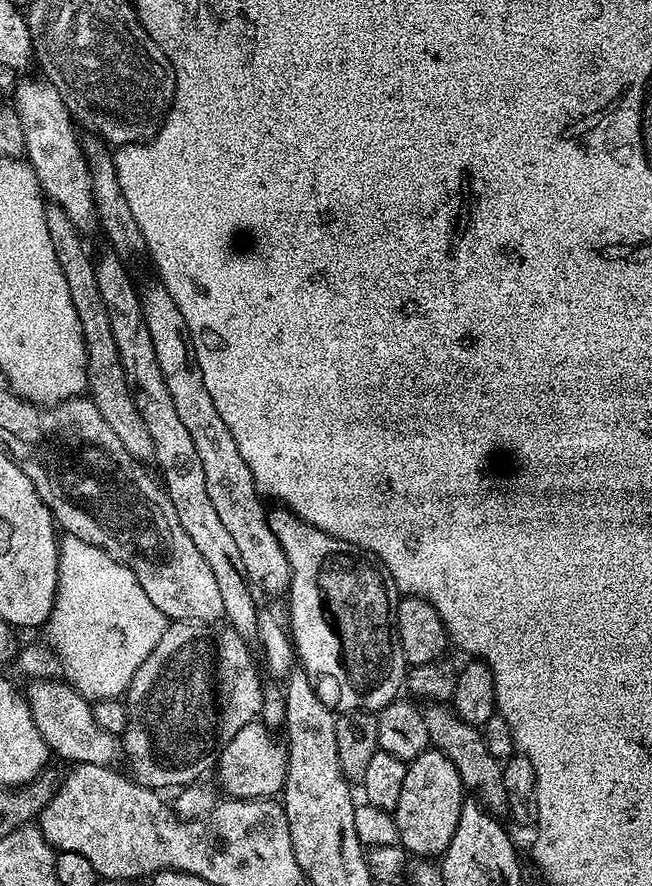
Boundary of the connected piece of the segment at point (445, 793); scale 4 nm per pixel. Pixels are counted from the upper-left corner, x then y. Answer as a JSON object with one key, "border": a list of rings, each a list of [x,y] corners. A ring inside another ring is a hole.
{"border":[[[429,748],[409,761],[405,781],[402,782],[402,794],[394,813],[404,851],[413,857],[423,852],[433,852],[436,858],[443,857],[450,846],[450,838],[454,838],[454,830],[458,830],[458,814],[462,814],[465,799],[461,776],[446,755]]]}

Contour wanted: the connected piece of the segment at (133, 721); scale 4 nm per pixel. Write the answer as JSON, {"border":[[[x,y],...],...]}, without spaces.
{"border":[[[177,620],[165,627],[162,638],[158,638],[158,646],[154,646],[146,662],[138,666],[126,693],[128,724],[122,733],[122,752],[132,759],[130,775],[136,783],[153,790],[176,790],[199,781],[207,768],[217,767],[220,751],[230,738],[259,717],[266,684],[260,681],[260,672],[248,644],[245,637],[229,626]]]}

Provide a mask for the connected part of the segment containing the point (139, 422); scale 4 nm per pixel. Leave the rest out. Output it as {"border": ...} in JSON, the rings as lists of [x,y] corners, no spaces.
{"border":[[[49,203],[44,210],[46,230],[50,233],[50,242],[53,243],[54,254],[58,264],[62,266],[67,286],[70,289],[70,298],[78,313],[79,324],[82,326],[85,368],[88,378],[88,392],[90,398],[98,407],[102,418],[109,423],[114,434],[121,439],[122,444],[129,451],[130,456],[141,462],[150,462],[155,459],[154,442],[151,441],[150,430],[138,411],[134,402],[132,390],[125,376],[125,368],[121,364],[118,348],[114,343],[114,336],[110,329],[110,318],[107,317],[105,303],[98,291],[97,272],[93,257],[90,258],[82,239],[83,235],[76,228],[70,216],[57,204]]]}

